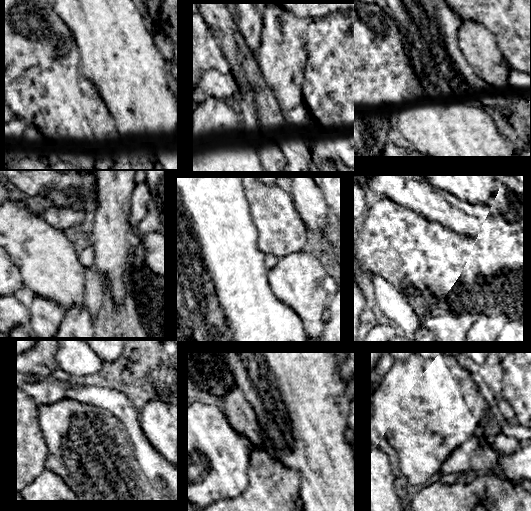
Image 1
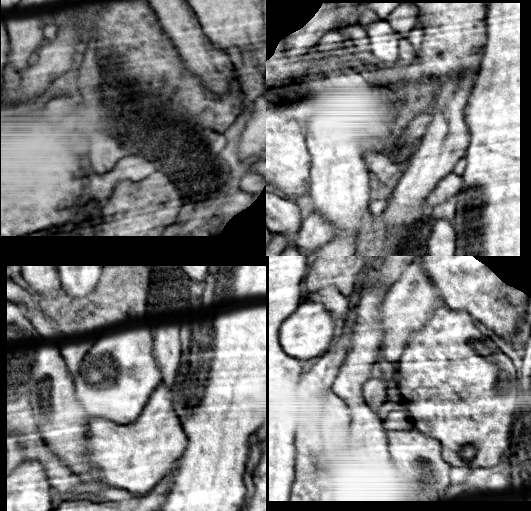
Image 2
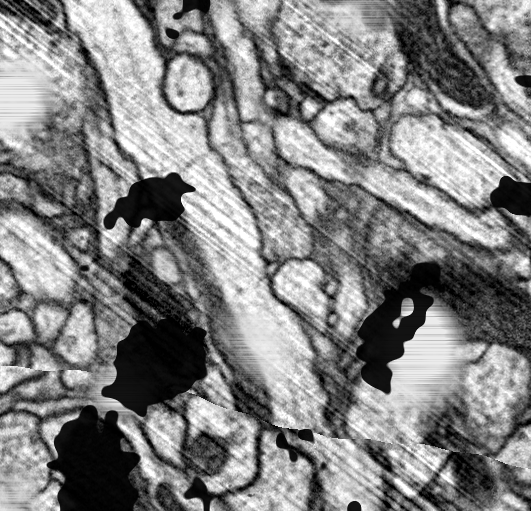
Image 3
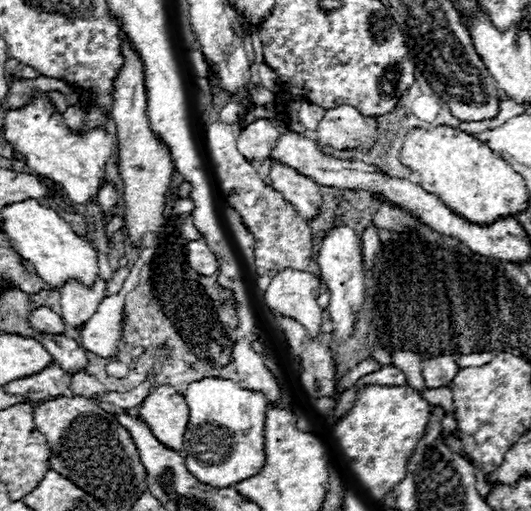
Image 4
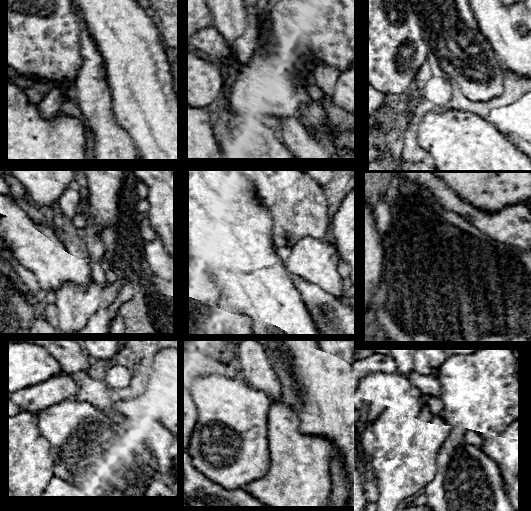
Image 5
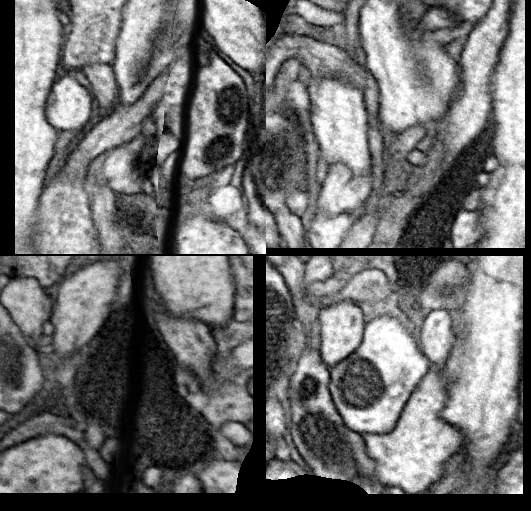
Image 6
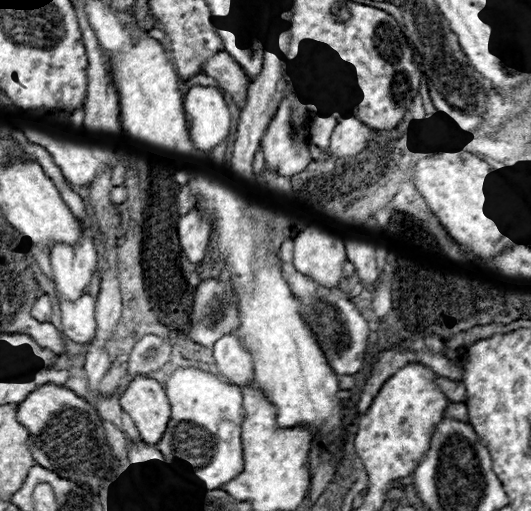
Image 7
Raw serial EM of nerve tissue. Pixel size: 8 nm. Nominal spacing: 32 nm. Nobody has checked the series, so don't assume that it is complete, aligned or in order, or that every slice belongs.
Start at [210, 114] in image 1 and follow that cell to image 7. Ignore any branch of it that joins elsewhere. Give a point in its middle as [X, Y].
[207, 119]

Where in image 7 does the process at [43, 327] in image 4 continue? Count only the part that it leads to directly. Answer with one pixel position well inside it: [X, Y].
[42, 309]

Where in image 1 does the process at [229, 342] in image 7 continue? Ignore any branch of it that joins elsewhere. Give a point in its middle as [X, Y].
[241, 414]

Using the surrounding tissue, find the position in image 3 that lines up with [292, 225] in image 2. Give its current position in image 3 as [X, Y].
[26, 329]

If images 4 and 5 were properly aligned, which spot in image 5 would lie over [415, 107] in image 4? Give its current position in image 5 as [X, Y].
[427, 88]

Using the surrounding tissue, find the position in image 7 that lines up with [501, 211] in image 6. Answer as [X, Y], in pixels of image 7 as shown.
[212, 195]

